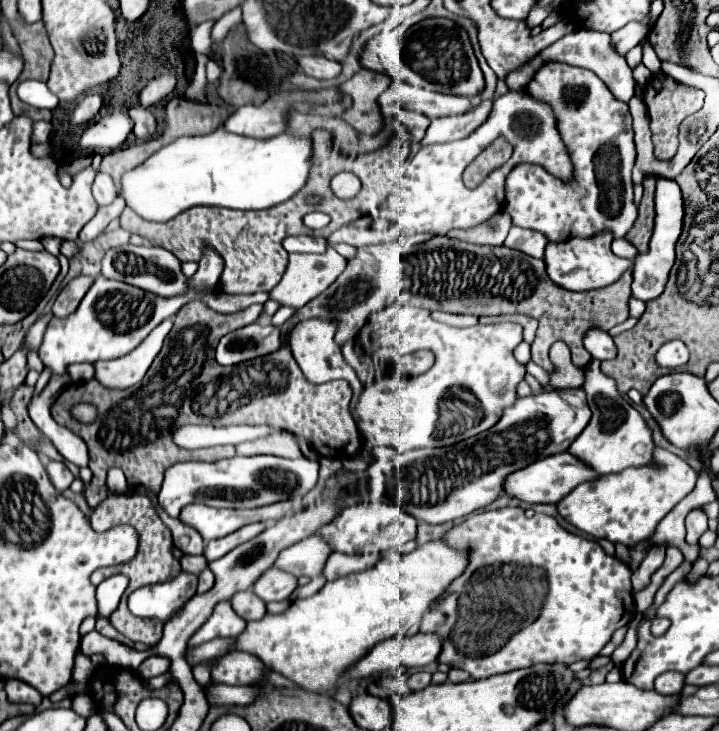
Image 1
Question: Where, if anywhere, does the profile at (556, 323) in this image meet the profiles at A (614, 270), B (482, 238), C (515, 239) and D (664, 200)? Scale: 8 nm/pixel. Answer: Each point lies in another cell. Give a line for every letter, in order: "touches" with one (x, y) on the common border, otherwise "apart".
A: touches (578, 290)
B: touches (473, 243)
C: touches (522, 252)
D: touches (631, 282)

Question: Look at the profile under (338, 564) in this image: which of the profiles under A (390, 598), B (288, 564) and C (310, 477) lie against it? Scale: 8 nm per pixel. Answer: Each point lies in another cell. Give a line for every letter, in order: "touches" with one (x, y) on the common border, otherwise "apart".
A: touches (355, 571)
B: touches (325, 563)
C: apart

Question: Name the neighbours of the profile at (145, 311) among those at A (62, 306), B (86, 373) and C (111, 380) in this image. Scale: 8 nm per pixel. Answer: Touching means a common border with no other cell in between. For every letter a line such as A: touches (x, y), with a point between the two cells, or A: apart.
A: touches (78, 304)
B: touches (77, 362)
C: touches (129, 351)

